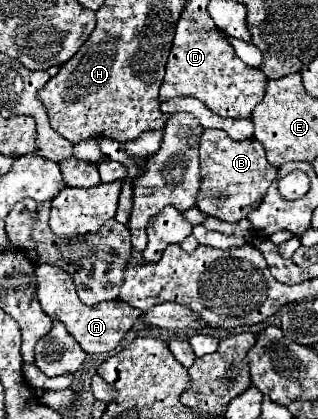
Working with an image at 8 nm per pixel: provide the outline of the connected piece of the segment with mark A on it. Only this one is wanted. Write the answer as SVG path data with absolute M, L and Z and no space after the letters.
M38 265L36 267L36 277L38 277L38 301L42 305L42 309L52 317L64 323L64 327L68 329L68 333L78 341L78 345L86 351L86 353L110 353L114 351L120 341L124 339L124 335L132 329L132 325L136 323L136 319L142 315L140 309L124 305L124 301L116 299L116 301L102 301L94 307L84 305L74 289L74 281L70 275L64 272L56 265Z

